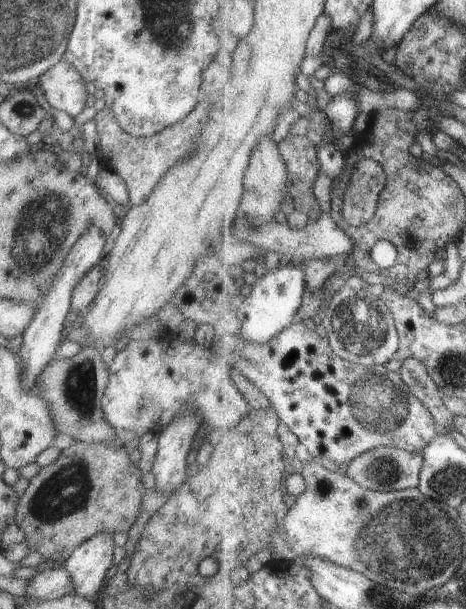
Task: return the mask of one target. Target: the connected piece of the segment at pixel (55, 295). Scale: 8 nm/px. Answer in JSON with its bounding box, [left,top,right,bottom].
[17,225,106,389]

